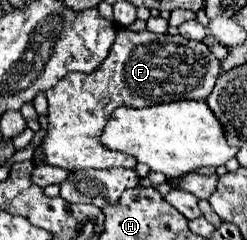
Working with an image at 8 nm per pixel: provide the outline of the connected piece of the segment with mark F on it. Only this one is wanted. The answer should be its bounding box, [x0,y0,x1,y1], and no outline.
[42,28,222,170]

